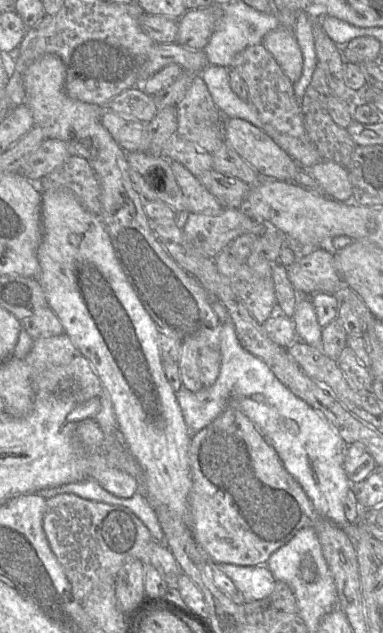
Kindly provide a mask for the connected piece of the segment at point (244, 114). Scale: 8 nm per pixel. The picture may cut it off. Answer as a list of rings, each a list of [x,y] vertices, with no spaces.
[[[209,65],[200,75],[222,115],[227,118],[244,119],[256,127],[262,128],[262,121],[253,103],[242,100],[232,91],[229,72],[228,67]]]

